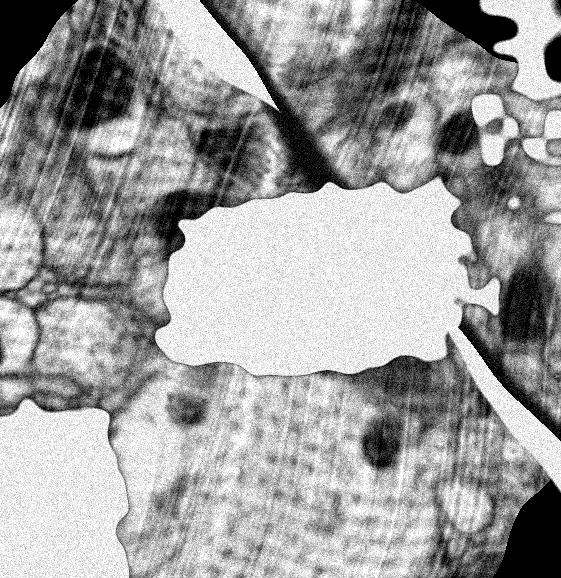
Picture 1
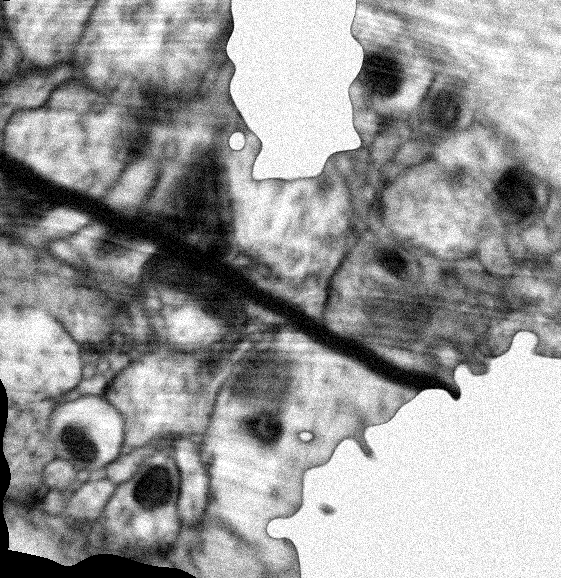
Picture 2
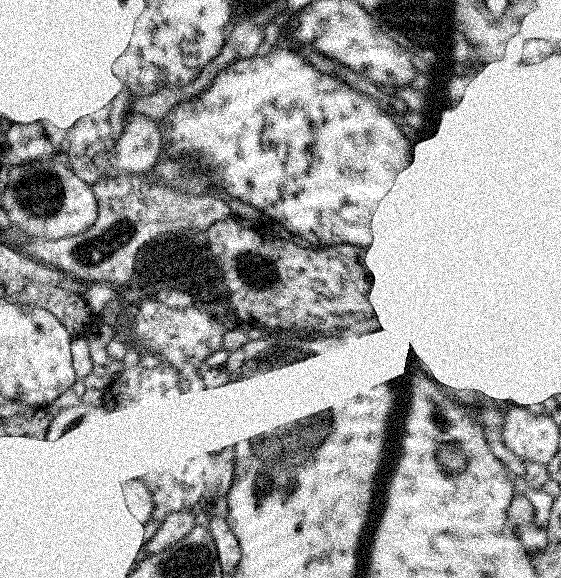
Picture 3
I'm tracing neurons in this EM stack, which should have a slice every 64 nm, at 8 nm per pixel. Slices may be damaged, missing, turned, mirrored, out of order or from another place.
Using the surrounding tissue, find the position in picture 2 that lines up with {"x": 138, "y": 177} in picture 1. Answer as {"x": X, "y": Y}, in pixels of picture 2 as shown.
{"x": 111, "y": 242}

